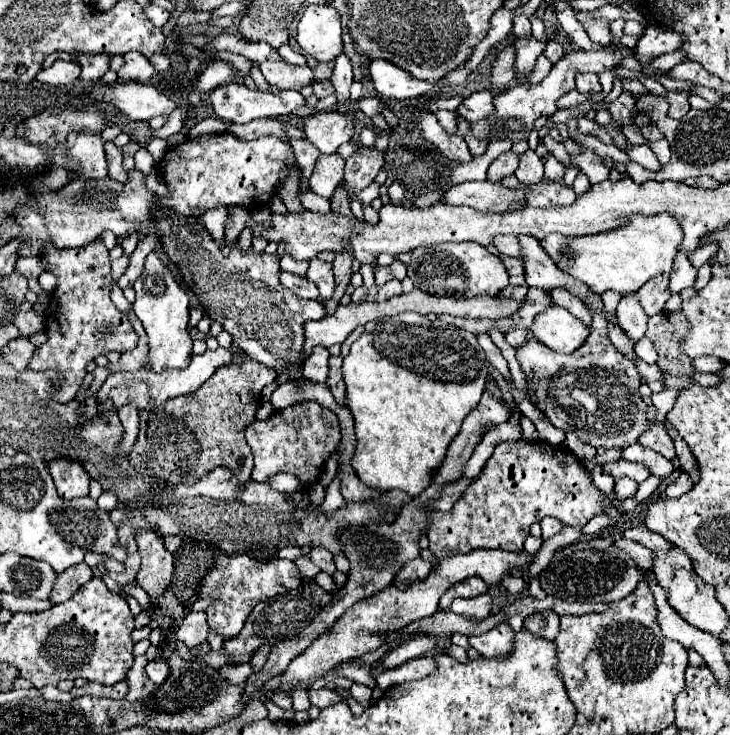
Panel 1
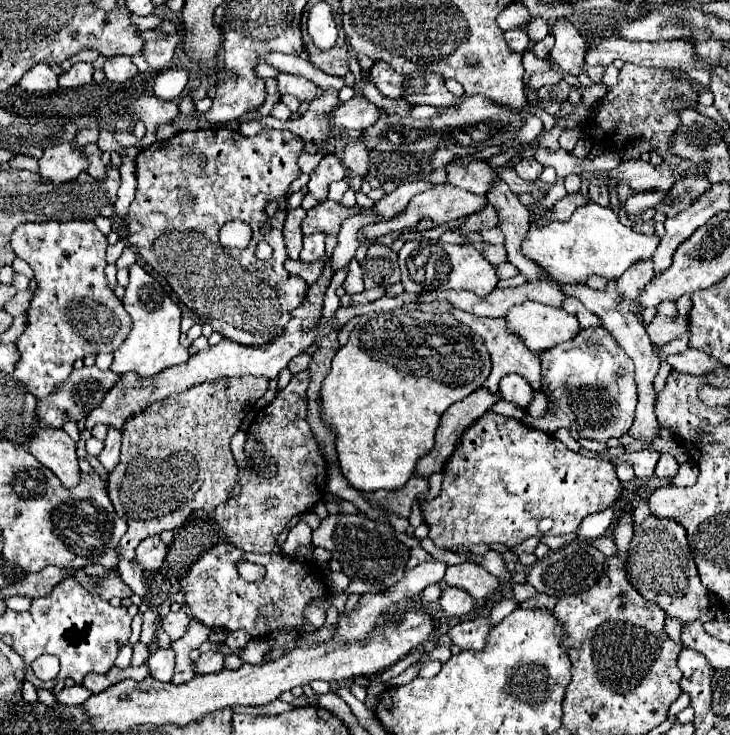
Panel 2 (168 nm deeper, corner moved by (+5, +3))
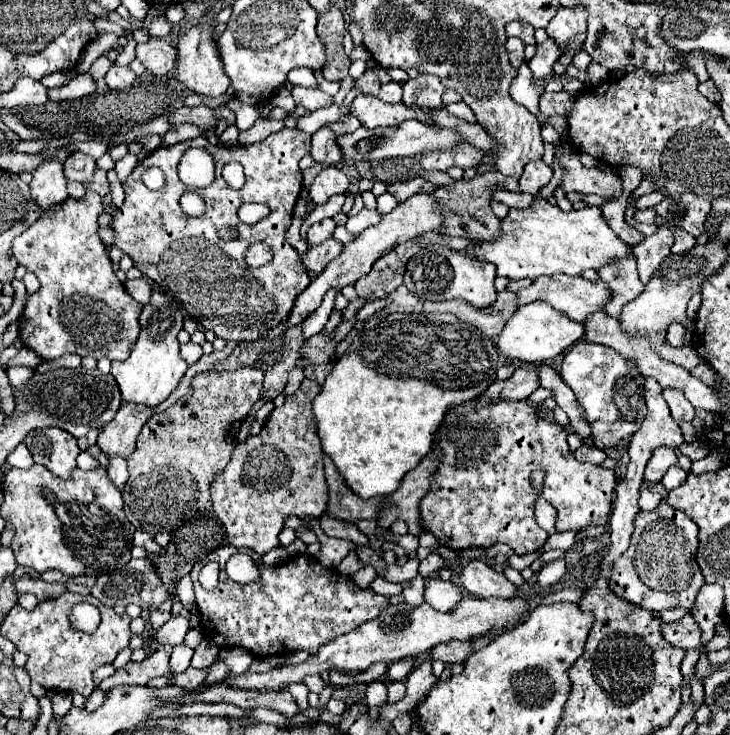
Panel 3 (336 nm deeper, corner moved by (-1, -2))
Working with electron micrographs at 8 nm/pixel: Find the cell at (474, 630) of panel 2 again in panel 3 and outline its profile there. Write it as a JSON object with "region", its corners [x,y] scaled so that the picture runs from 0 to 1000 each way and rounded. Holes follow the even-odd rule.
{"region":[[[615,872],[604,875],[590,883],[590,897],[593,899],[607,899],[607,902],[634,902],[640,897],[640,888],[645,888],[645,875],[648,872]]]}

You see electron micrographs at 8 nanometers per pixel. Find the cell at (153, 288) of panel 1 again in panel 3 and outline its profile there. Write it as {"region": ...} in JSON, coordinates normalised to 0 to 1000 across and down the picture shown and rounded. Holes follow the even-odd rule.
{"region":[[[210,396],[207,412],[196,418],[190,434],[193,453],[185,464],[177,488],[152,494],[152,510],[158,513],[166,532],[166,543],[171,548],[193,548],[199,554],[212,554],[223,548],[234,537],[234,532],[245,524],[248,513],[256,505],[256,494],[245,486],[245,464],[242,464],[242,453],[251,448],[251,426],[237,423],[240,420],[237,412],[240,410],[234,404]]]}

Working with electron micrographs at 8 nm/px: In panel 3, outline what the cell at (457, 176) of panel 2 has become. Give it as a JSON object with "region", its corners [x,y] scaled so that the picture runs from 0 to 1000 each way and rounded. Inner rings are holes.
{"region":[[[678,260],[675,263],[675,273],[684,273],[684,276],[692,276],[695,282],[705,282],[705,284],[719,284],[727,279],[727,273],[733,273],[730,265],[722,265],[716,260],[708,260],[708,263],[700,263],[700,260]]]}

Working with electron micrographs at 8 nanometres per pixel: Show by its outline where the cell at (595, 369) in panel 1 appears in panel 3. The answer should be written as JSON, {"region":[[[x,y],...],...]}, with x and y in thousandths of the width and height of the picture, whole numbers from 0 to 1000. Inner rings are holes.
{"region":[[[790,464],[771,488],[768,516],[788,532],[790,546],[796,548],[801,562],[807,562],[812,597],[821,611],[845,608],[878,581],[886,565],[886,554],[881,548],[884,513],[867,494],[853,488],[853,483],[848,483],[837,472]]]}

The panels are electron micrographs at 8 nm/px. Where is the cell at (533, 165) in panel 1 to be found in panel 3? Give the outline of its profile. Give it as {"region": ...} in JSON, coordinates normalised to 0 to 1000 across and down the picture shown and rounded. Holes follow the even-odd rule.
{"region":[[[730,219],[730,222],[722,222],[719,224],[719,233],[711,244],[711,252],[714,252],[714,260],[716,263],[727,263],[727,265],[736,265],[738,257],[744,252],[752,249],[758,238],[758,230],[752,224],[747,224],[744,219]]]}

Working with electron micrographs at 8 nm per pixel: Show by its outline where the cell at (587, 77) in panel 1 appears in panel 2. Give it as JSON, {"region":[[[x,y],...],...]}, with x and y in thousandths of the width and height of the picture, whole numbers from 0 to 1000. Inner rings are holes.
{"region":[[[763,27],[755,38],[760,49],[760,63],[755,68],[755,79],[766,87],[766,93],[782,103],[793,103],[801,98],[801,65],[804,54],[796,44],[777,27]]]}

